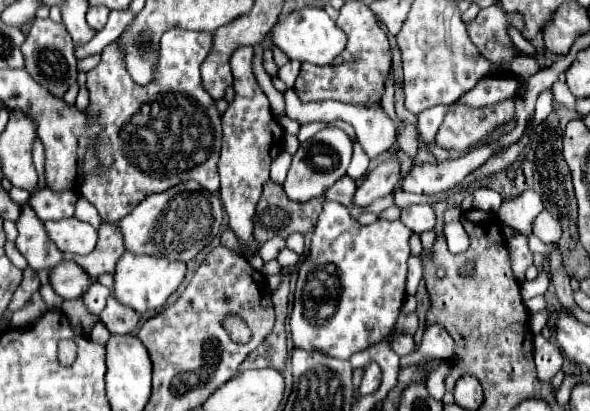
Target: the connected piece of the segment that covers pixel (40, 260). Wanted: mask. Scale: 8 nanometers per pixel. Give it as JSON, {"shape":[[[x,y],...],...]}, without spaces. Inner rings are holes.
{"shape":[[[28,204],[22,208],[16,228],[16,248],[26,258],[32,270],[52,270],[58,262],[62,262],[62,252],[54,246],[54,242],[50,242],[42,226],[42,220],[38,220],[38,216],[32,212]]]}

